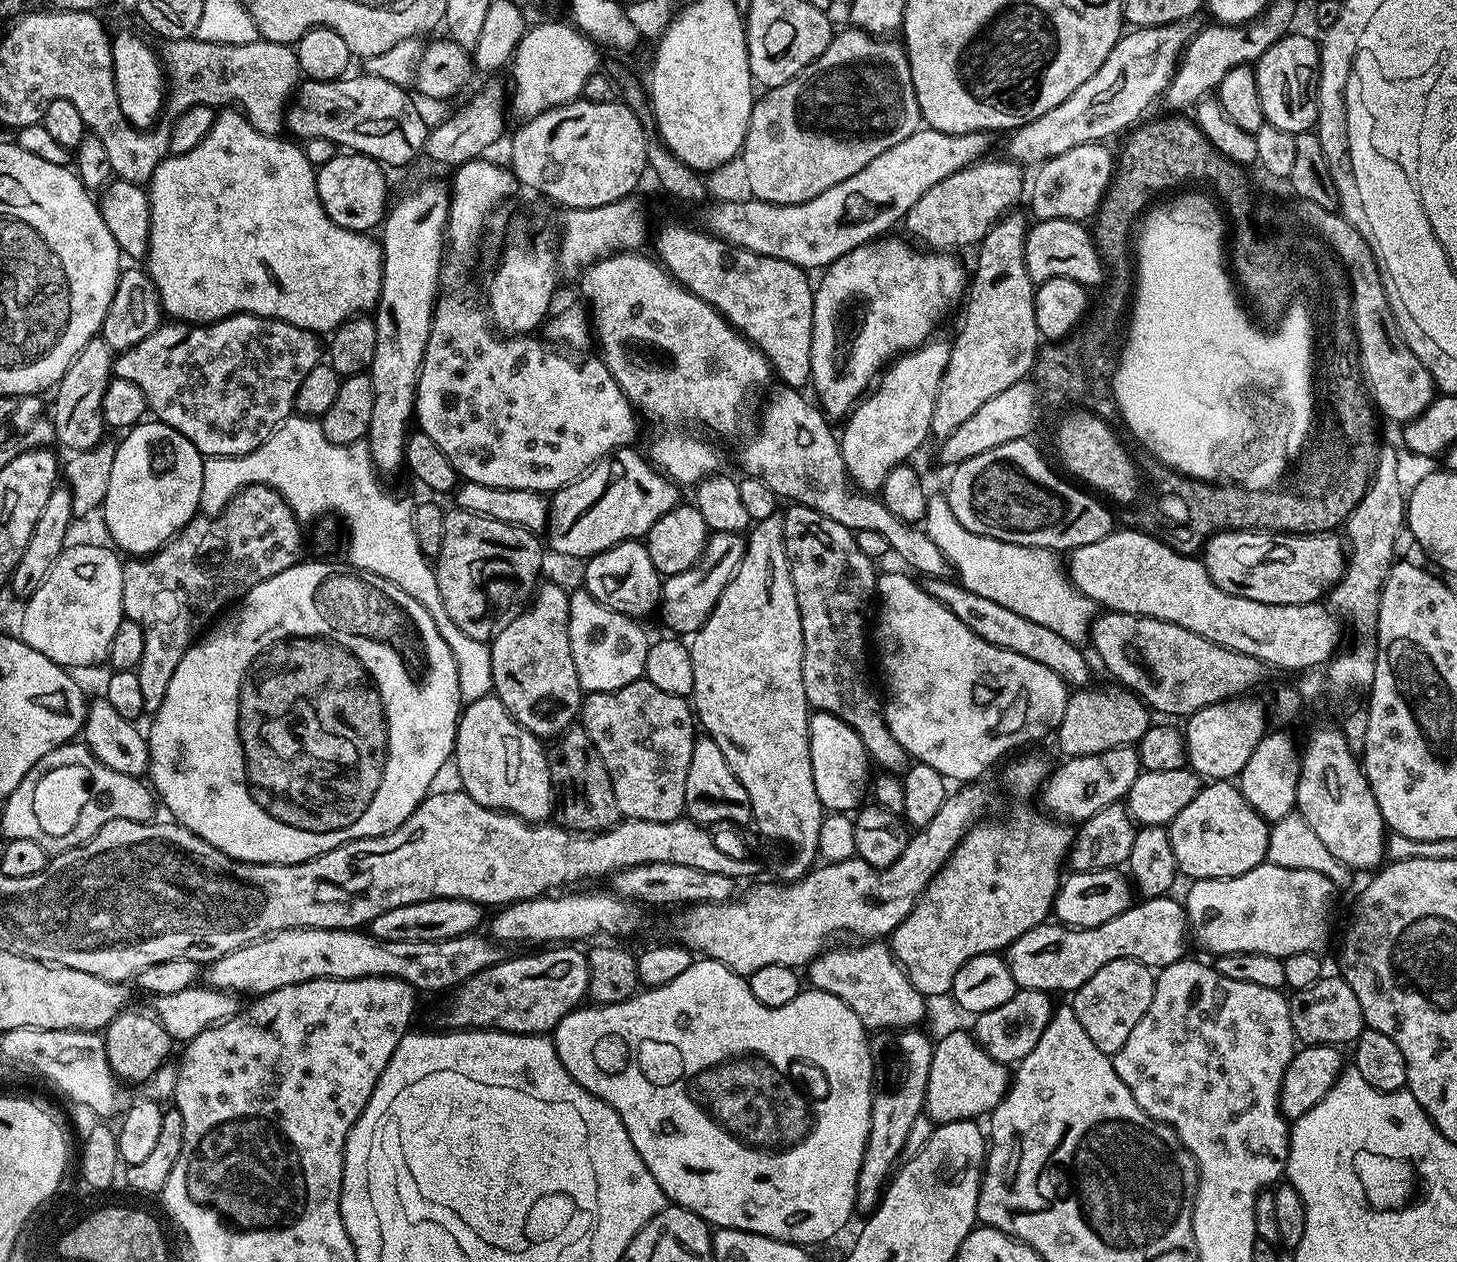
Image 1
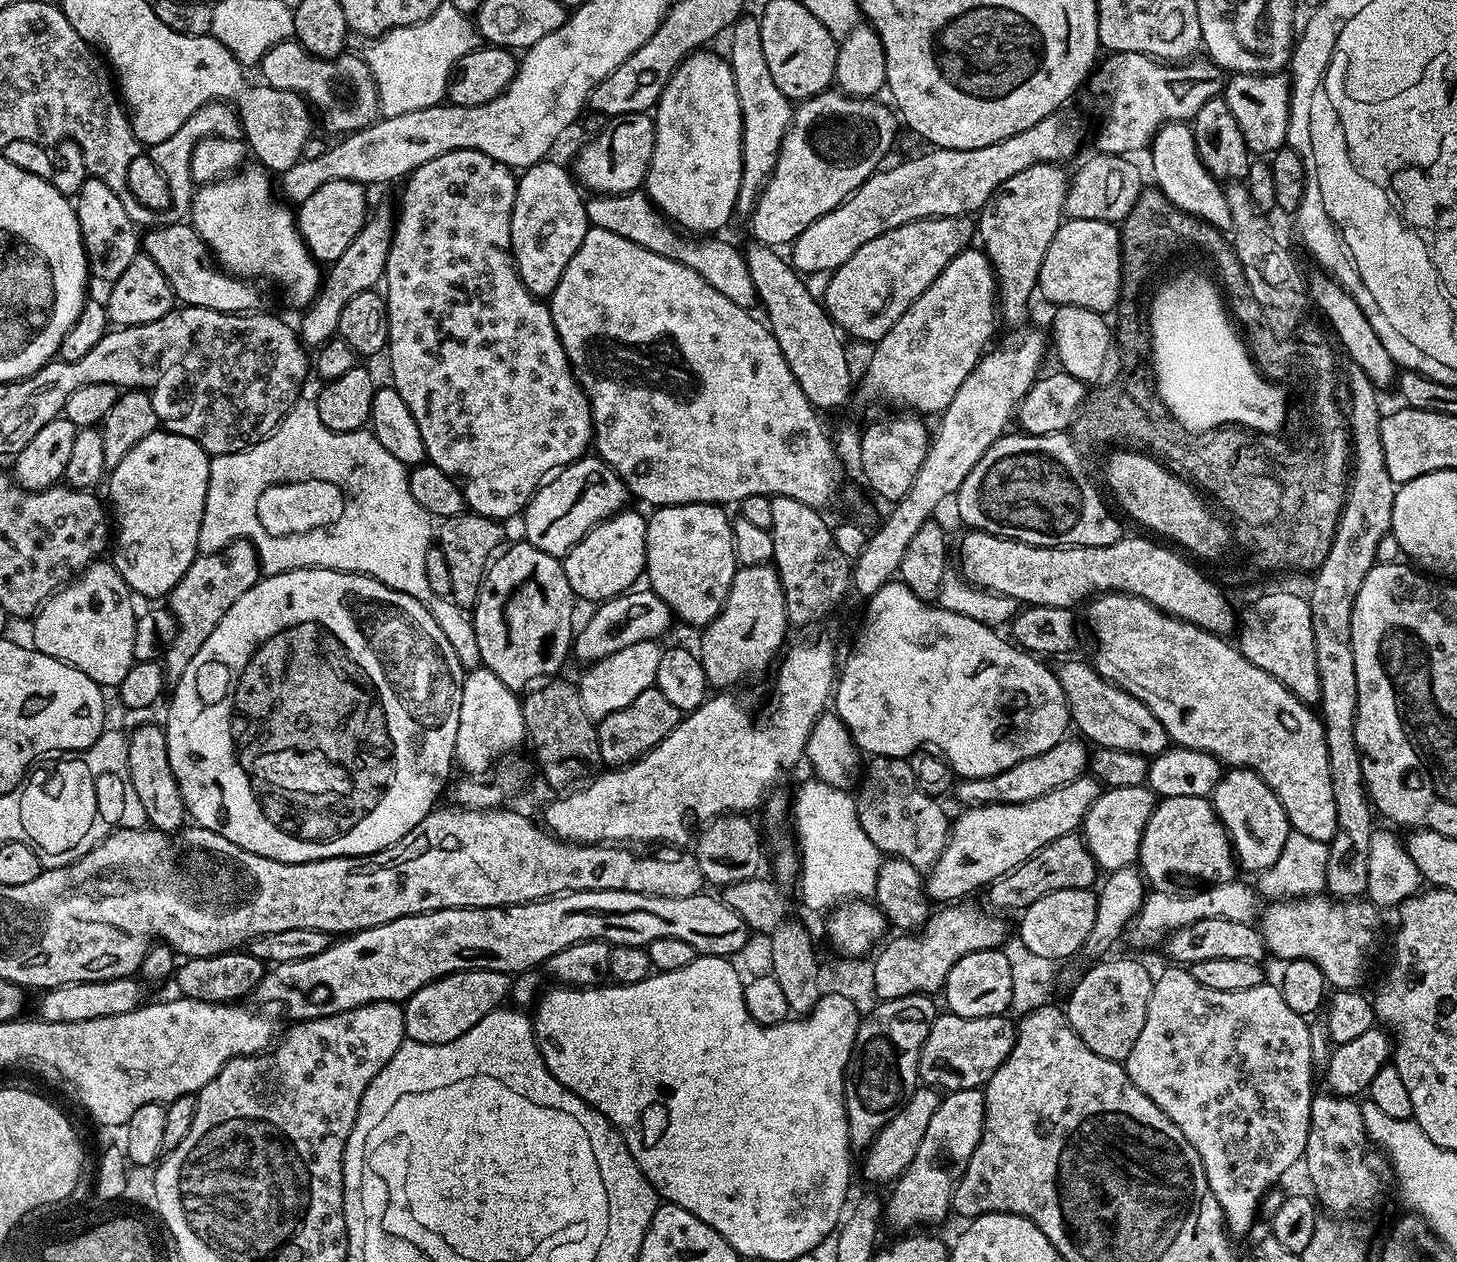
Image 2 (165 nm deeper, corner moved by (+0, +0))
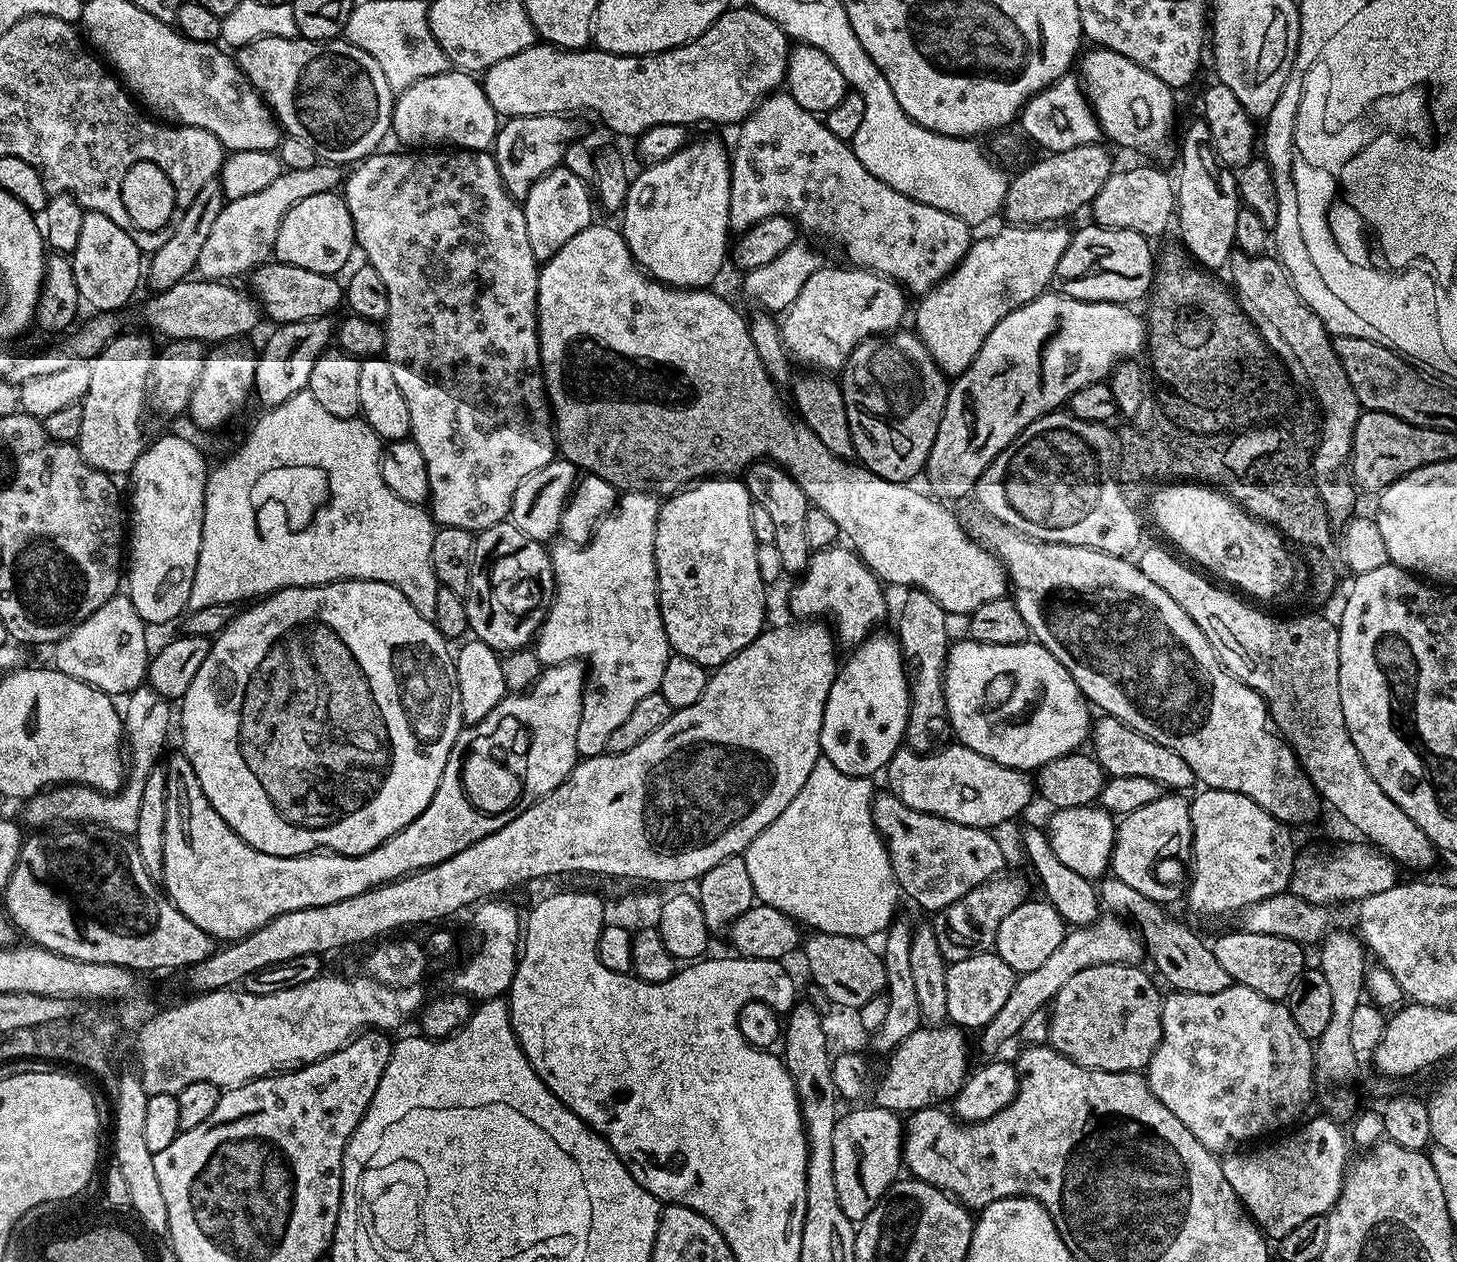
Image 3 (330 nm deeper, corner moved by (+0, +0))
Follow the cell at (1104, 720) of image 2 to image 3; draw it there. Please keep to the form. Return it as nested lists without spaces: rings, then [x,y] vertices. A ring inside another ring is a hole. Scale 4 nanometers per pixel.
[[[1101,715],[1093,723],[1090,733],[1091,744],[1093,748],[1091,751],[1094,753],[1096,761],[1109,777],[1154,778],[1154,782],[1158,782],[1168,790],[1184,790],[1180,788],[1188,788],[1191,784],[1197,783],[1190,766],[1186,766],[1186,762],[1182,762],[1182,758],[1178,758],[1178,754],[1174,754],[1174,750],[1146,738],[1138,730],[1126,726],[1113,716]]]

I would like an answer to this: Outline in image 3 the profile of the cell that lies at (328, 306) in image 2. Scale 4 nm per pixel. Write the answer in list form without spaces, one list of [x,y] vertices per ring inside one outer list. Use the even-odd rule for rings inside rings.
[[[332,316],[306,318],[302,322],[276,324],[269,334],[264,349],[259,349],[256,361],[255,399],[264,403],[265,409],[276,408],[286,398],[305,391],[310,382],[310,370],[323,352],[328,351],[334,340],[334,320]]]

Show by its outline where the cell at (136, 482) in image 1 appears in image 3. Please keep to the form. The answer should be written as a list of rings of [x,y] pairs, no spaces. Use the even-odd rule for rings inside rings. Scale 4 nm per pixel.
[[[160,436],[149,443],[134,462],[132,479],[132,512],[130,508],[130,539],[126,544],[126,595],[145,625],[168,624],[180,611],[188,608],[190,586],[198,566],[204,521],[204,491],[210,464],[204,461],[200,448],[184,436]]]

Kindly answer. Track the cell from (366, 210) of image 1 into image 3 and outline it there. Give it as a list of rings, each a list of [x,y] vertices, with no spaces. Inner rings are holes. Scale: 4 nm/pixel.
[[[333,190],[302,198],[298,206],[289,210],[286,218],[282,218],[282,226],[278,226],[274,256],[281,264],[302,266],[302,270],[314,270],[331,276],[340,274],[340,271],[343,273],[349,267],[348,259],[352,256],[352,248],[354,252],[356,247],[356,231],[350,210],[343,195]]]

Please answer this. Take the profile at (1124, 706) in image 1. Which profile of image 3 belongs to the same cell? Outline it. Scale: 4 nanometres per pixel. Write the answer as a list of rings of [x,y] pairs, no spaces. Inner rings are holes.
[[[953,742],[940,752],[931,752],[925,756],[902,746],[888,759],[886,775],[887,791],[893,792],[902,802],[906,802],[910,810],[918,810],[931,816],[953,820],[962,826],[985,830],[996,830],[999,824],[1014,819],[1031,802],[1032,796],[1034,800],[1034,780],[1027,771],[1002,766],[959,742]]]

